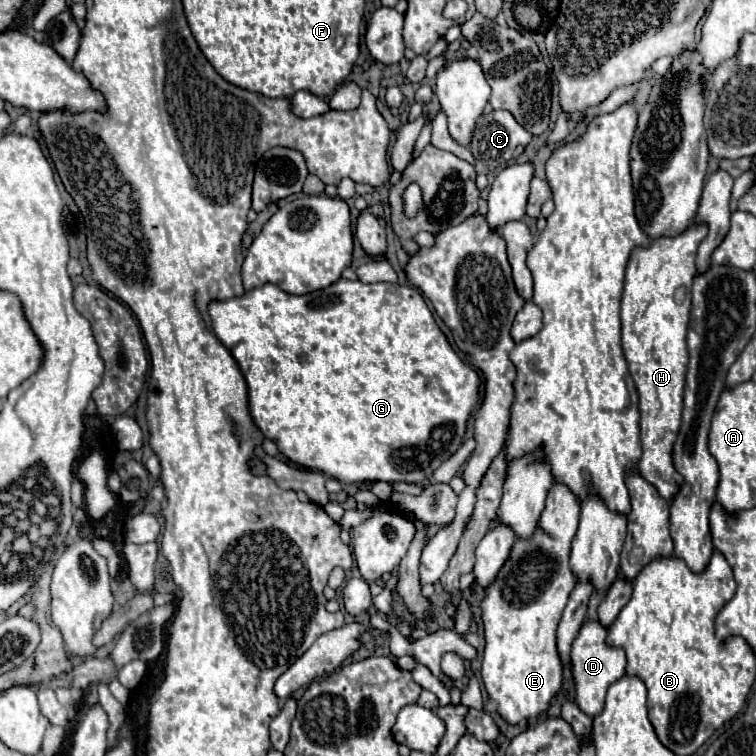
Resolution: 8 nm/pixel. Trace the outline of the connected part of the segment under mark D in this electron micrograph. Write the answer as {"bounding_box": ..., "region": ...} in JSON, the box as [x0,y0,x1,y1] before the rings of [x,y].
{"bounding_box":[572,619,626,717],"region":[[[588,619],[574,639],[572,645],[572,677],[574,677],[574,689],[576,689],[576,703],[578,707],[594,717],[602,711],[606,689],[624,675],[626,667],[626,655],[622,647],[610,647],[606,643],[606,627],[598,619]]]}

